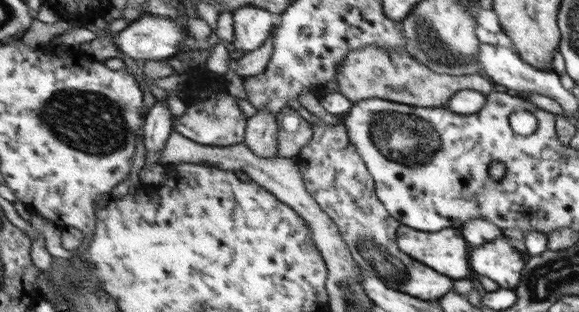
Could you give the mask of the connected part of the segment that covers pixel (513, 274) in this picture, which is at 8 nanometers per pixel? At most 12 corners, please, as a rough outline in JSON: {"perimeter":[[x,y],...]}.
{"perimeter":[[510,235],[475,247],[476,276],[521,284],[524,256]]}

